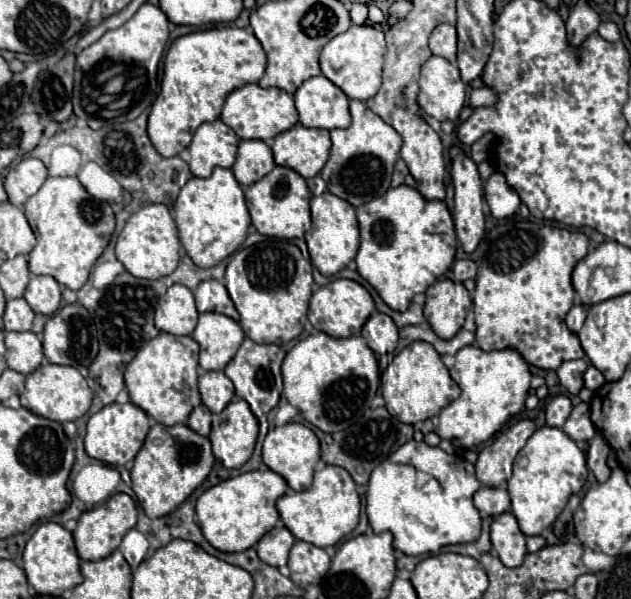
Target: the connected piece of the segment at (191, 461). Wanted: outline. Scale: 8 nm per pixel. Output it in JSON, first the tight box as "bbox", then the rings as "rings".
{"bbox":[131,423,213,517],"rings":[[[161,423],[153,425],[141,451],[137,453],[131,469],[133,491],[147,517],[163,517],[173,513],[209,475],[213,467],[211,443],[207,437],[197,435],[185,423],[165,427]]]}

